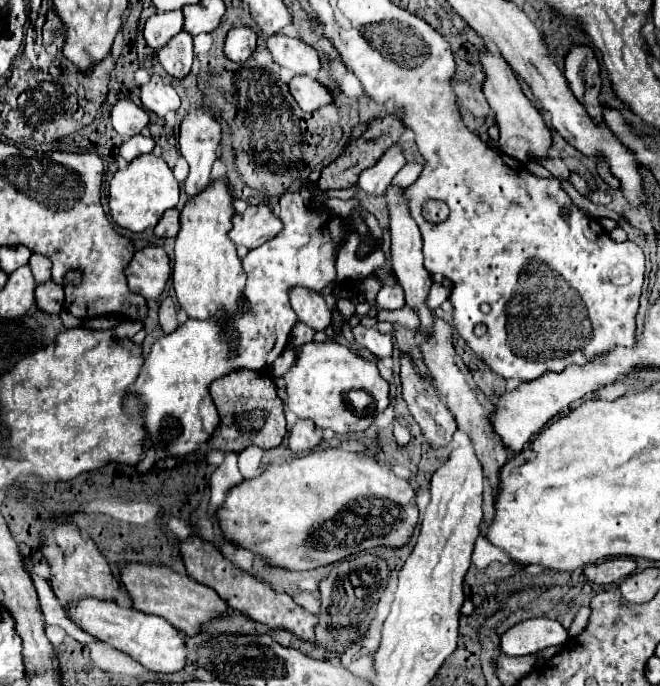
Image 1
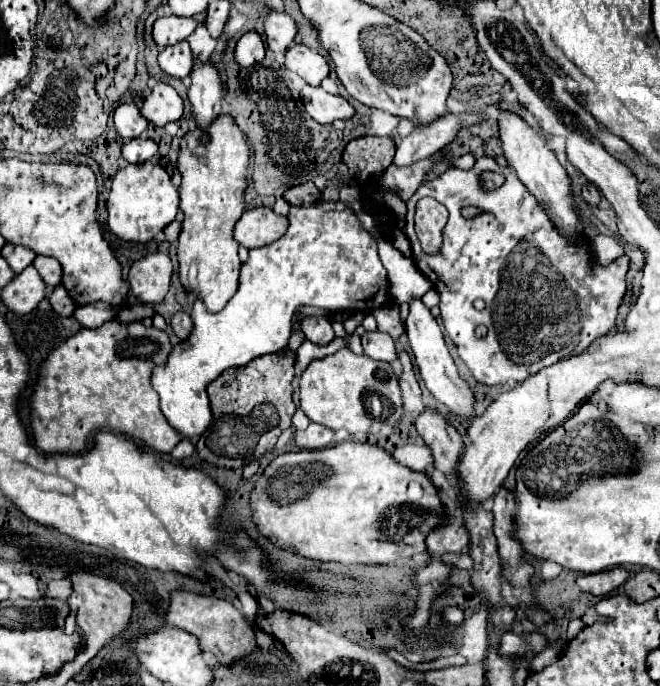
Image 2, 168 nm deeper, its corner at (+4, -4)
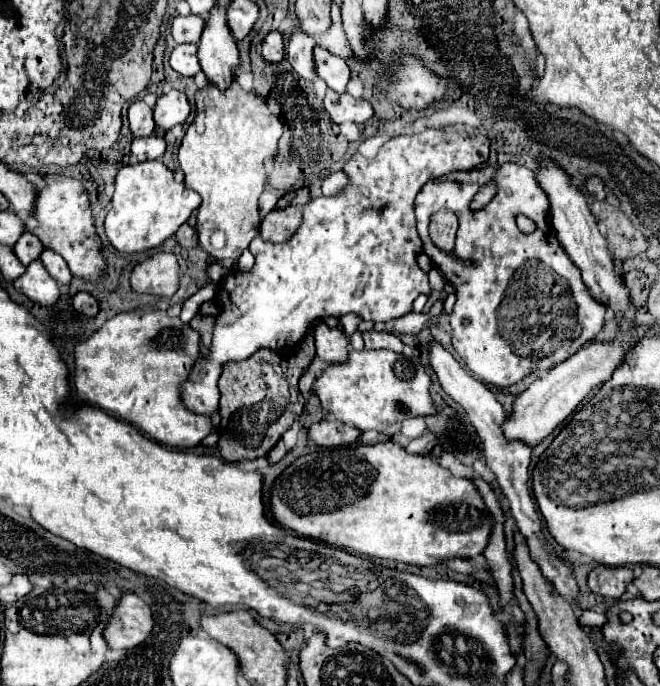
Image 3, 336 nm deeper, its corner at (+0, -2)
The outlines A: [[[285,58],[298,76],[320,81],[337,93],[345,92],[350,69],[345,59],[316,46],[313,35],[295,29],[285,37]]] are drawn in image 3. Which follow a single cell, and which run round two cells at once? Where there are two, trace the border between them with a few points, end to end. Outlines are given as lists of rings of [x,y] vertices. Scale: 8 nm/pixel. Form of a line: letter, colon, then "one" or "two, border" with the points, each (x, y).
A: two, border (315, 45), (312, 48), (312, 60), (316, 78)

